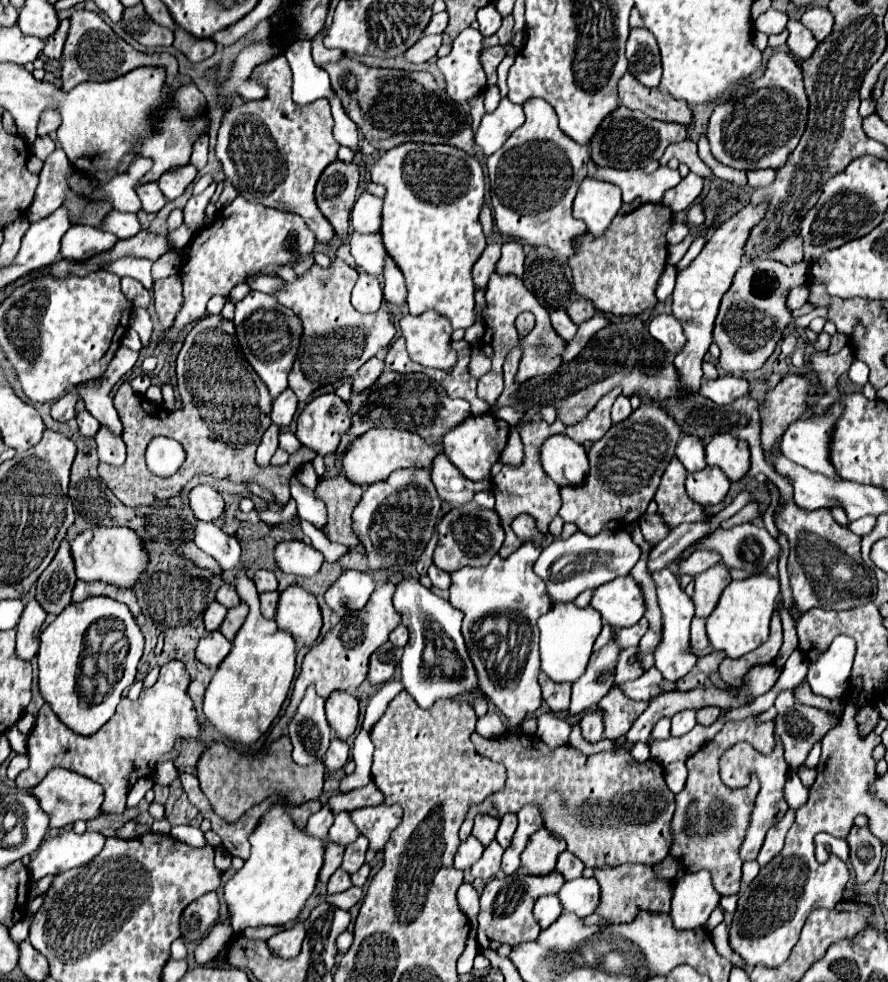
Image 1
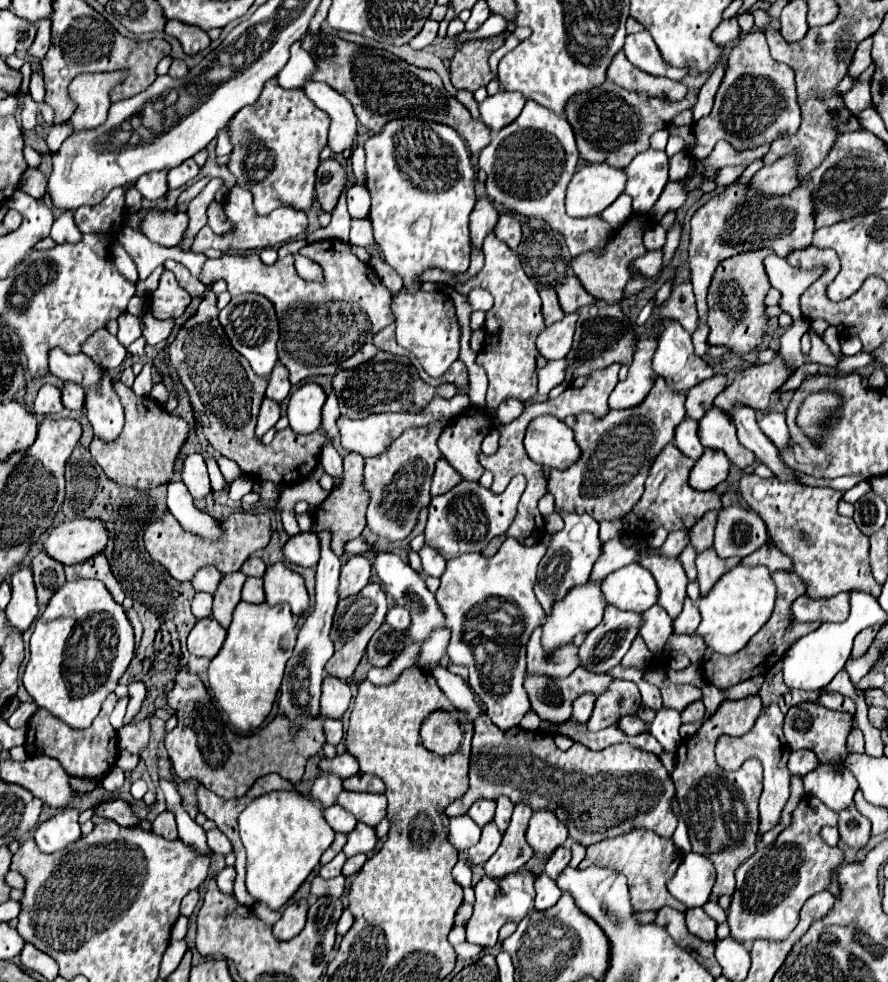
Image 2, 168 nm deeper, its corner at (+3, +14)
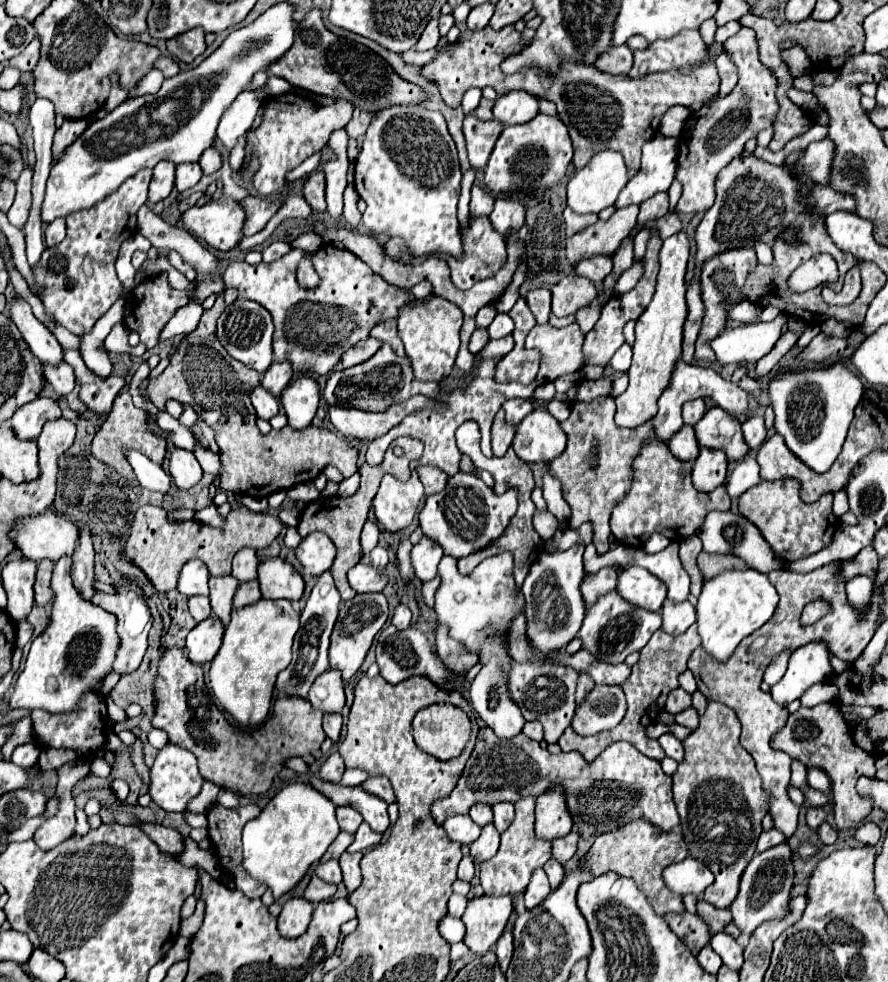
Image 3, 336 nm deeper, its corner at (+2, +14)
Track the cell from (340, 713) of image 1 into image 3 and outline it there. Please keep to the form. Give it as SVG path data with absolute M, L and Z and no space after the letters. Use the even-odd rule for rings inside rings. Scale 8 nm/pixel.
M326 670L310 688L310 704L322 712L342 712L346 704L344 680L338 670Z

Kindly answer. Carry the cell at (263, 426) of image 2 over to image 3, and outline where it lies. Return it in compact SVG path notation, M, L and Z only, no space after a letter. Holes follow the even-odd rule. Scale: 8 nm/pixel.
M256 386L250 396L252 396L252 404L254 404L254 408L256 408L258 418L270 420L272 416L278 414L280 404L278 404L278 400L276 400L274 396L270 396L270 392L266 392L266 388Z

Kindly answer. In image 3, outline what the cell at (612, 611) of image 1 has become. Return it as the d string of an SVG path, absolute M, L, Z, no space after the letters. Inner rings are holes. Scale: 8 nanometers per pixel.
M624 568L618 574L618 594L638 606L646 608L650 612L658 612L662 608L662 602L666 600L666 586L652 576L646 568Z

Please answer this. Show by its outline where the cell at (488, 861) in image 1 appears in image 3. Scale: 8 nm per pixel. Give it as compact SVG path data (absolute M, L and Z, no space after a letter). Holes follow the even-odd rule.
M486 824L482 828L480 838L470 844L470 856L474 858L476 864L482 864L486 860L490 860L500 848L500 832L494 828L494 824Z

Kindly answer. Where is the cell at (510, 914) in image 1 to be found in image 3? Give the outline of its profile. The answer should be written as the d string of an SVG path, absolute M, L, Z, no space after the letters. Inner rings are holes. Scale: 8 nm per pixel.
M480 896L468 902L462 916L466 924L464 944L474 954L488 952L502 936L504 926L514 910L512 896Z

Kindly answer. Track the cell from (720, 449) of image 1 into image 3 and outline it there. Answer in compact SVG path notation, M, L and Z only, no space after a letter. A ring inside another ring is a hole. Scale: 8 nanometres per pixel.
M714 406L694 426L700 446L726 452L728 460L742 460L750 448L742 436L740 422L726 410Z

